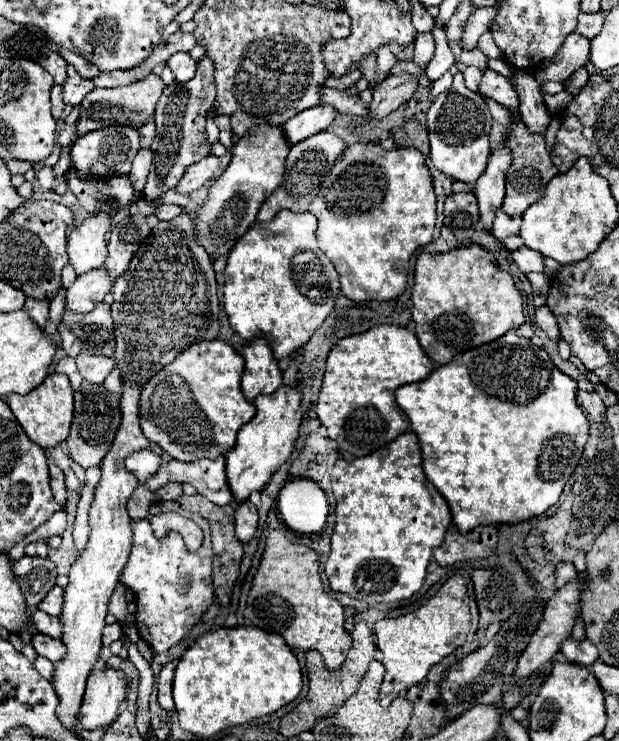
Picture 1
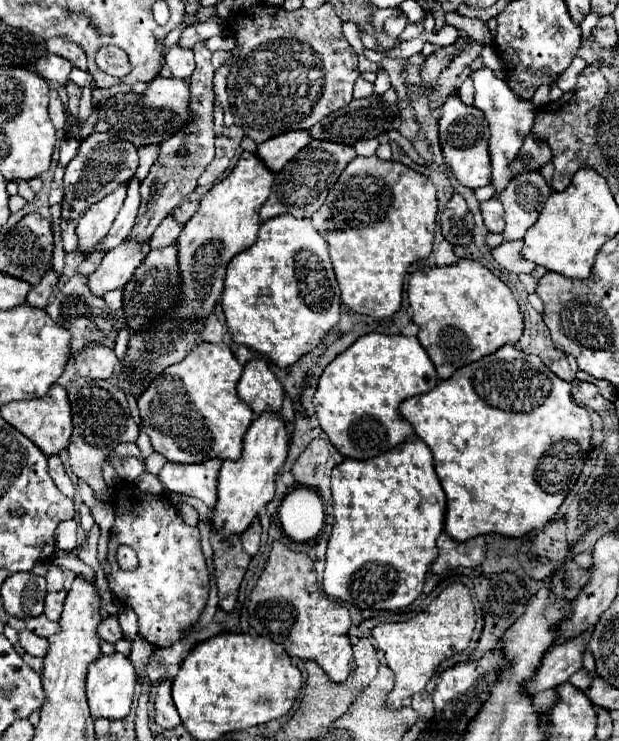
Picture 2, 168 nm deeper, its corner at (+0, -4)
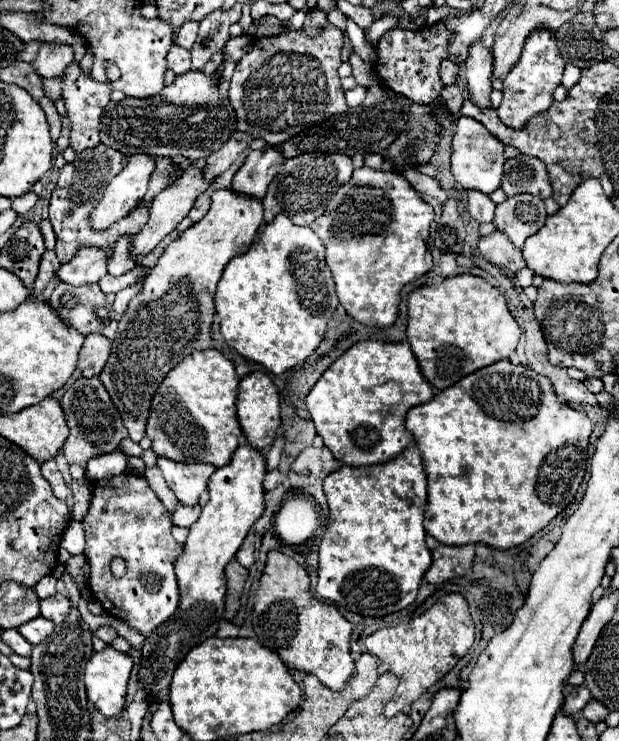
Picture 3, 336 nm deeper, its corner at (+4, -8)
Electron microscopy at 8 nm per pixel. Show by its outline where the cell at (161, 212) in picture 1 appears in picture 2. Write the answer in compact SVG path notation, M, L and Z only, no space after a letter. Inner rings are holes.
M184 202L182 206L178 206L178 208L172 212L172 216L174 216L180 224L184 224L184 222L196 212L196 208L198 208L198 202Z

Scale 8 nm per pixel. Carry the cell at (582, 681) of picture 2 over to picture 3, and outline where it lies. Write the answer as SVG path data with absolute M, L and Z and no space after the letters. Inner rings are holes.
M578 686L572 690L570 698L564 700L564 706L562 706L562 712L568 714L568 716L574 716L576 712L580 712L588 702L590 702L590 690L586 690L584 686Z

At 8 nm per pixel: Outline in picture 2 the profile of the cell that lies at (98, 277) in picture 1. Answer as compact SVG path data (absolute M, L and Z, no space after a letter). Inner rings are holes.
M120 244L118 248L106 252L98 270L88 276L90 292L100 298L110 290L124 288L144 256L146 252L140 244Z

